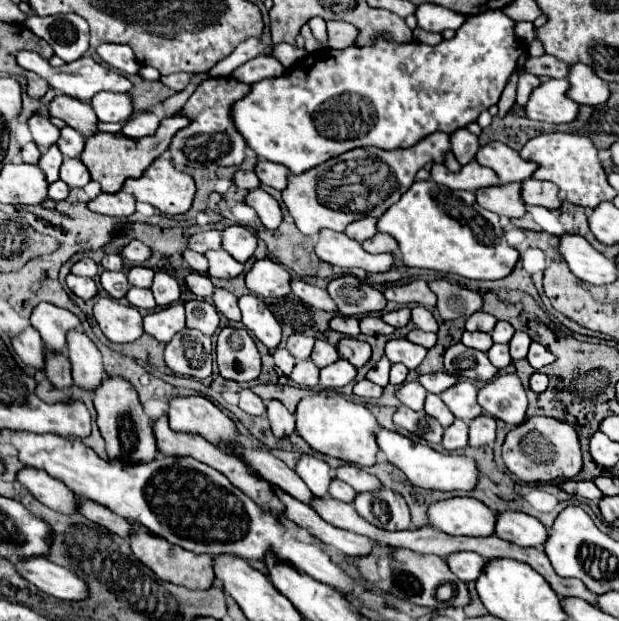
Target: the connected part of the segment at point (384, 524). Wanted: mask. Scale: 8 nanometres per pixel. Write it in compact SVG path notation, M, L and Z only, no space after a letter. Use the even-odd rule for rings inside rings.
M382 486L378 492L358 492L354 498L356 512L370 524L384 530L410 528L410 510L404 496L396 490Z

